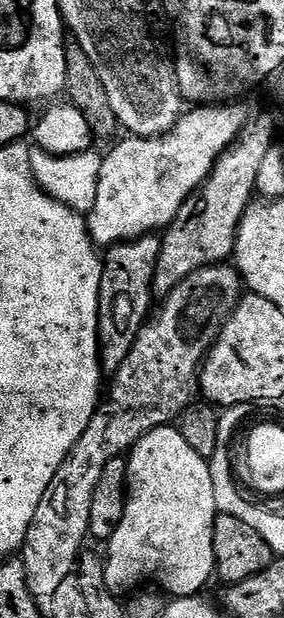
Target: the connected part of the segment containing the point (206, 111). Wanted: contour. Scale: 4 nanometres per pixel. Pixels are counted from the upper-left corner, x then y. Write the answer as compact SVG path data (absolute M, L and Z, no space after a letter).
M215 102L191 107L183 111L174 129L165 136L130 136L126 140L119 139L113 145L115 148L102 156L96 186L96 206L92 206L86 216L86 230L99 249L109 250L116 244L133 242L141 236L158 234L169 228L180 206L184 206L187 198L198 191L210 177L218 159L226 153L226 149L234 143L234 139L247 124L246 108L238 103L242 102Z

